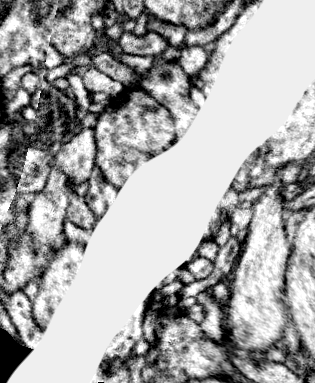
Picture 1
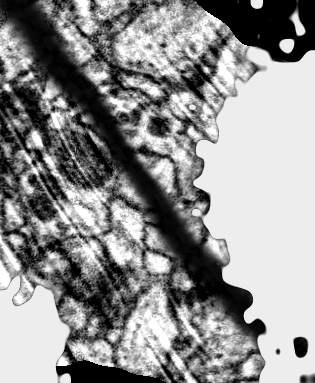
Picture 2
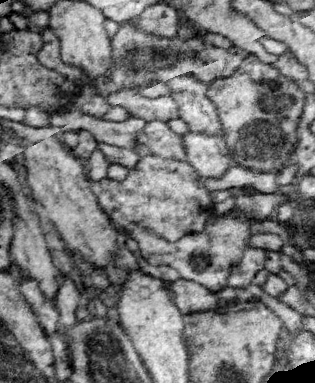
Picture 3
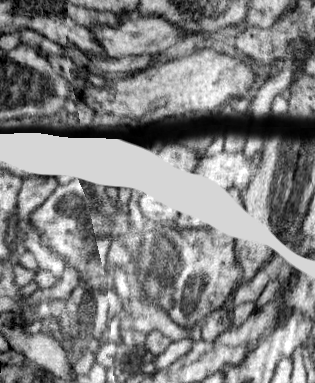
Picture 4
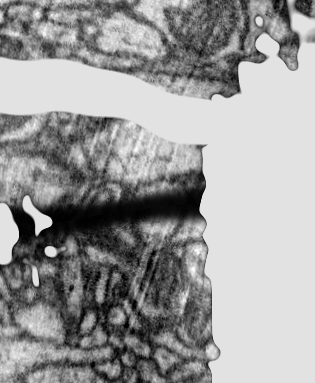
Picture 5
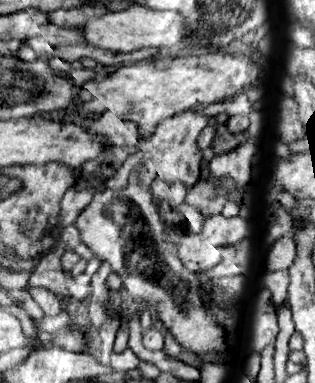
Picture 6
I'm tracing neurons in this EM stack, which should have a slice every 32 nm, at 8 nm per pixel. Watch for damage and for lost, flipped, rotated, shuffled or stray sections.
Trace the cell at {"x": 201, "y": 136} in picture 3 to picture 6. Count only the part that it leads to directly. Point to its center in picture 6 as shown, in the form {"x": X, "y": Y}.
{"x": 200, "y": 252}

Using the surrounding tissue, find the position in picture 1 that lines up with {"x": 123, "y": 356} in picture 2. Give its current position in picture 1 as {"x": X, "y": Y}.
{"x": 38, "y": 312}

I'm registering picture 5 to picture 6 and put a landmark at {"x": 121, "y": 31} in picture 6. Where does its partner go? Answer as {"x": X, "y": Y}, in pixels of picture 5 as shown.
{"x": 106, "y": 34}

